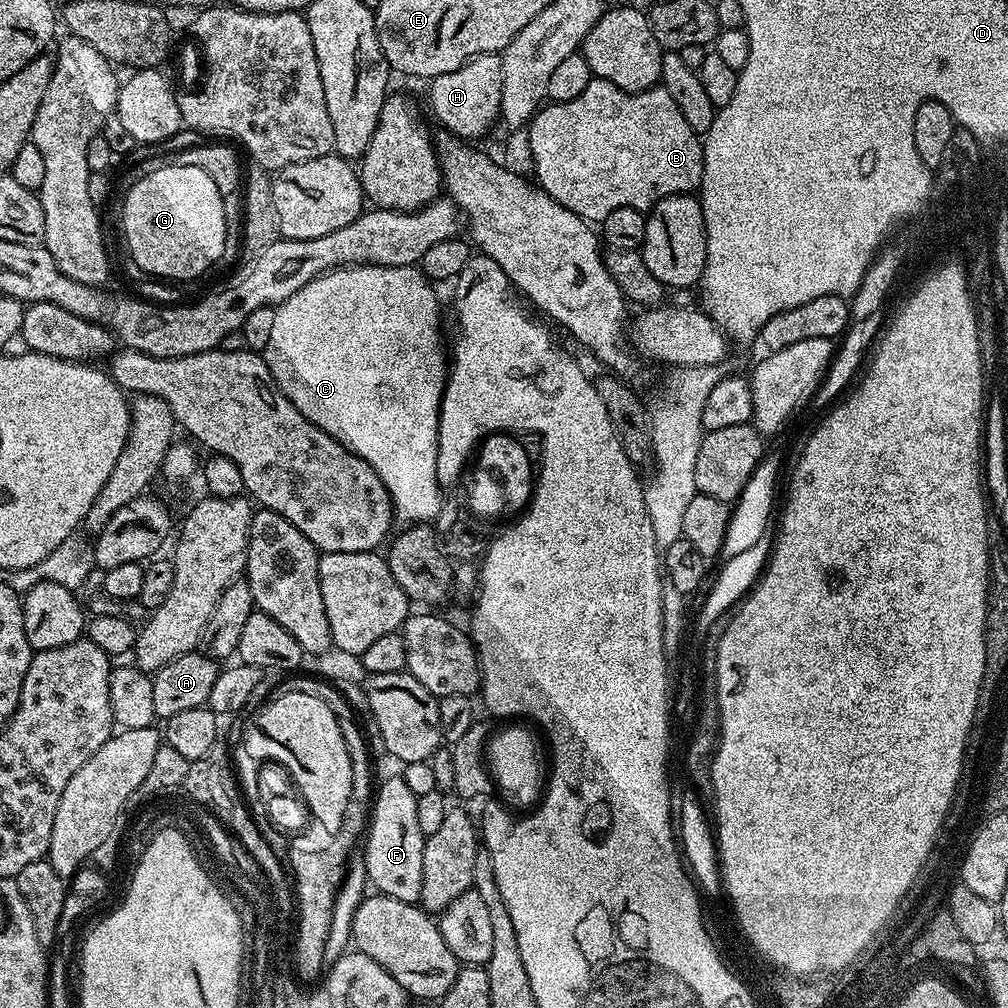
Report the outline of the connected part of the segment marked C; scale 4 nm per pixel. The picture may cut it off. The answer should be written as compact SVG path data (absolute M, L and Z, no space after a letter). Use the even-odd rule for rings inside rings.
M354 264L347 268L334 268L314 278L298 294L290 294L281 304L275 305L274 327L270 333L270 342L262 355L268 364L272 380L291 404L298 409L314 426L318 426L330 438L334 438L346 450L362 458L382 478L386 490L392 499L392 510L397 521L405 520L405 525L432 522L439 514L442 503L440 494L441 477L436 474L436 454L440 450L440 403L444 397L444 386L450 371L446 359L446 348L440 345L440 304L436 301L436 292L427 276L419 267L383 268L377 264Z

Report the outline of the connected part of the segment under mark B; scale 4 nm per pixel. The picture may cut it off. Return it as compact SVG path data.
M592 79L570 102L548 102L537 111L526 128L532 155L534 180L550 198L589 222L603 222L610 210L630 206L651 210L662 198L683 196L699 189L704 173L701 137L682 118L682 110L663 86L644 92L627 92L605 80Z

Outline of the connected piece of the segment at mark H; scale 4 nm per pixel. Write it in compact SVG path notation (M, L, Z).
M499 55L474 56L458 70L450 70L450 74L431 77L430 84L432 89L428 92L428 100L432 103L432 112L452 131L449 133L453 137L484 136L498 124L502 106L502 66Z

